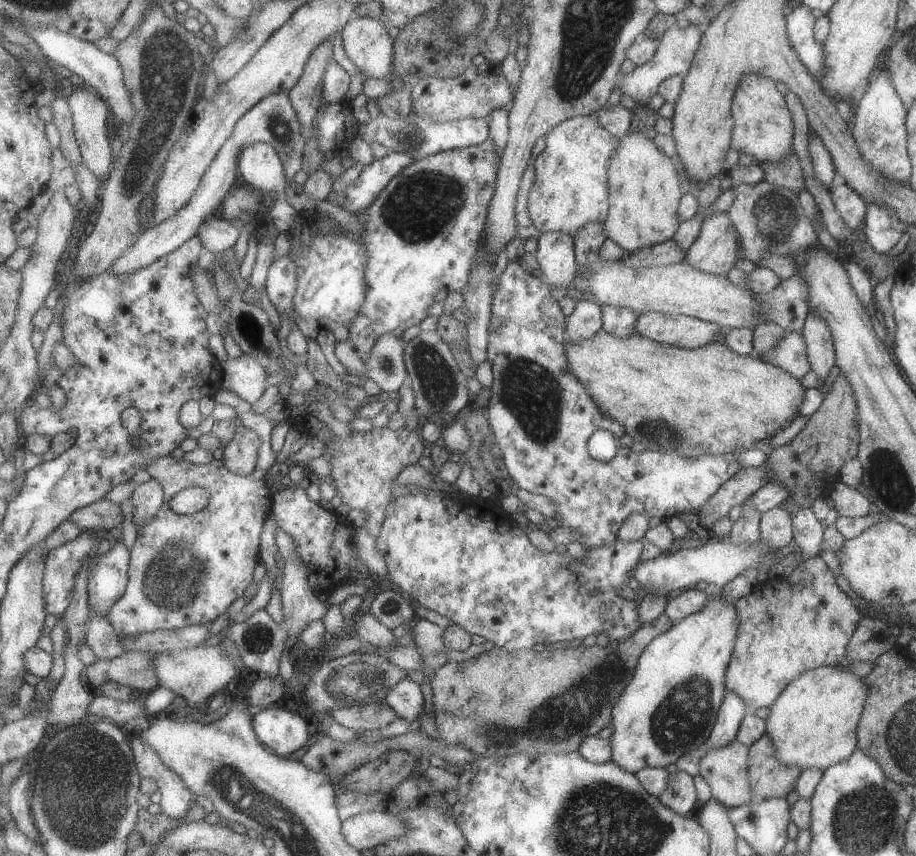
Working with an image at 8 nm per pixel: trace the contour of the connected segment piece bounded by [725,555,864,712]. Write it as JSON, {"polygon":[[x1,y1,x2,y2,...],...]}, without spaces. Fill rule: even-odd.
{"polygon":[[820,555,799,562,790,576,775,576,760,583,750,595,734,600,739,617,735,648,726,672,725,686,740,696,749,712,771,708,791,681,803,673,824,666,846,666,847,643,864,615,840,589,836,577]]}

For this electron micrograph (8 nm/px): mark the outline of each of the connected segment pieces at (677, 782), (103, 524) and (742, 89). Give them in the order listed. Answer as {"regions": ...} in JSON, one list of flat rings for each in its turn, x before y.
{"regions":[[[679,769,669,774,665,793,659,797,660,803,678,815,689,816,695,809,697,798,694,778]],[[103,499,78,510,71,517,71,521,82,531,90,531,91,529,111,531,123,524,124,518,122,505,118,506,112,500]],[[750,74,737,87,732,102,732,119,735,126,731,137,731,148,739,153,753,156,760,163,782,163,793,152,795,125,774,80]]]}

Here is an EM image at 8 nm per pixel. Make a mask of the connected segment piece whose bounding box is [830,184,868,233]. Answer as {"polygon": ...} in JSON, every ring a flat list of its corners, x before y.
{"polygon":[[847,184,836,186,834,190,830,190,830,195,837,212,850,228,850,232,860,228,867,214,867,202]]}

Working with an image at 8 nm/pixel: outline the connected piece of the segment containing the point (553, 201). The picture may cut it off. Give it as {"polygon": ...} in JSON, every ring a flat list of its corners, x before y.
{"polygon":[[592,113,575,117,560,124,548,137,547,149,537,158,535,168,537,179,531,190,529,213,534,227,542,234,563,231,575,234,587,223,599,221,604,224,608,218,609,191,608,168,611,157,619,148,618,137,608,133]]}

